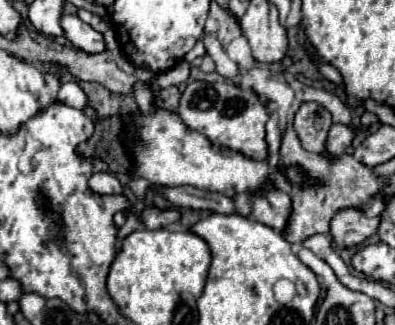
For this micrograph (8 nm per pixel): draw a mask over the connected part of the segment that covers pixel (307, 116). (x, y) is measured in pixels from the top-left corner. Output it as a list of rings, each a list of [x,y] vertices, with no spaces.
[[[316,102],[302,104],[294,120],[294,130],[306,150],[328,158],[336,158],[326,150],[326,138],[328,138],[330,126],[332,126],[330,112]]]

